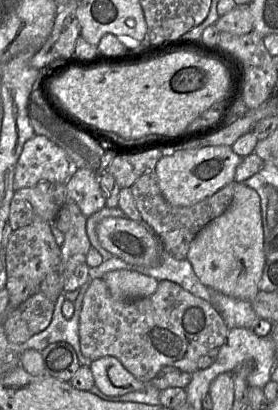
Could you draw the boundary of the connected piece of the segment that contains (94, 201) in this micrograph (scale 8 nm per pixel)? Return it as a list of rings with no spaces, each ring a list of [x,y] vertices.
[[[80,168],[68,176],[65,184],[68,199],[74,201],[85,217],[90,217],[106,206],[98,173],[90,169]]]

